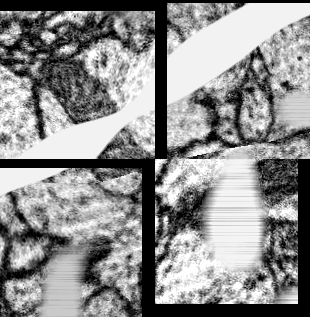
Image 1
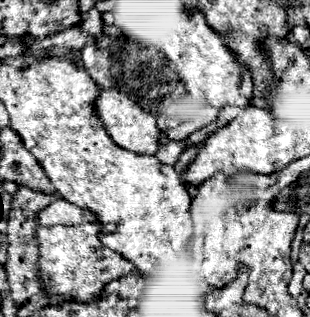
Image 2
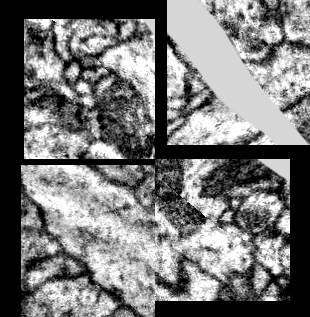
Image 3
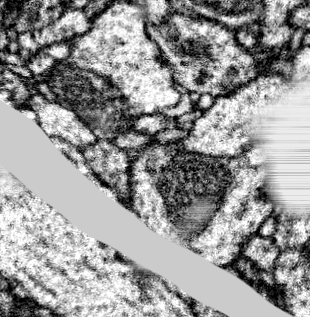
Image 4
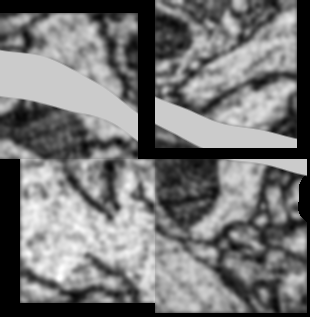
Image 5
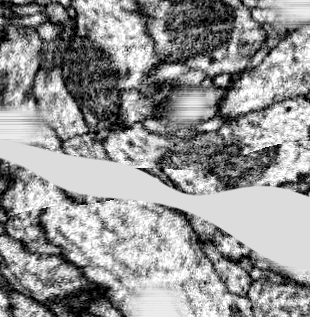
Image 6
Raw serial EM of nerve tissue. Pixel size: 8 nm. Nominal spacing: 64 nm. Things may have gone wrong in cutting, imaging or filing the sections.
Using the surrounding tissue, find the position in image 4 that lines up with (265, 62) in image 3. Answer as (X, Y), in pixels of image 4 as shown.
(237, 103)

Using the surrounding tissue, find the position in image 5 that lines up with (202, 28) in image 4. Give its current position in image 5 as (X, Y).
(181, 21)

